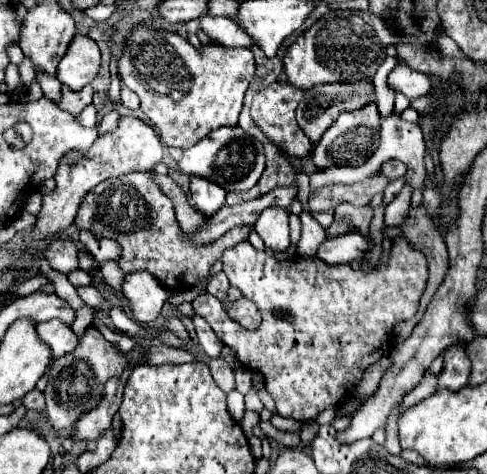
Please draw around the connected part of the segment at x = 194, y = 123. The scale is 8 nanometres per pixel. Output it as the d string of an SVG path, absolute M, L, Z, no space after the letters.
M143 23L131 29L129 37L125 39L123 53L117 59L117 65L119 65L119 79L127 89L137 93L141 101L139 109L157 127L161 141L169 147L179 149L193 147L197 141L201 141L207 133L211 133L217 127L237 125L239 111L243 107L243 97L256 71L255 57L247 47L229 49L217 45L203 45L195 49L185 37Z

